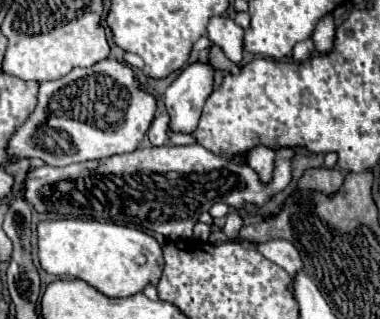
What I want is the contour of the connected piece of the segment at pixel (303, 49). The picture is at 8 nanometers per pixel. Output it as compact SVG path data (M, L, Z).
M311 39L297 43L295 49L293 49L293 59L295 59L295 61L305 61L305 59L309 59L311 55L313 55L313 41L311 41Z

